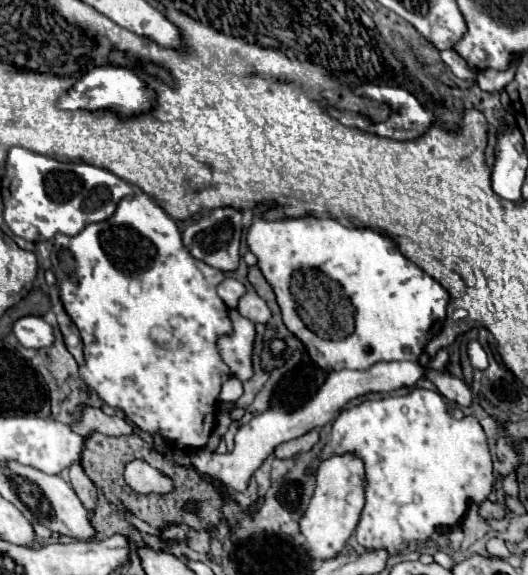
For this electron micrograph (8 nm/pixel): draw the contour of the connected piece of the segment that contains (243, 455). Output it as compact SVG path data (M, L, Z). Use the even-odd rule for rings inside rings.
M446 348L438 350L428 364L420 362L378 362L370 370L356 372L356 370L340 370L332 372L324 386L318 390L318 394L308 400L302 408L288 412L288 410L268 410L260 416L254 416L250 422L238 428L236 432L236 446L228 454L216 454L216 452L204 452L204 450L192 450L190 460L192 464L210 476L212 480L220 480L230 490L244 490L254 470L272 454L272 450L288 440L294 440L314 428L322 428L324 424L332 422L336 414L354 398L366 396L370 392L394 392L400 388L412 388L418 384L418 380L426 378L426 370L446 370L450 364L450 356Z

